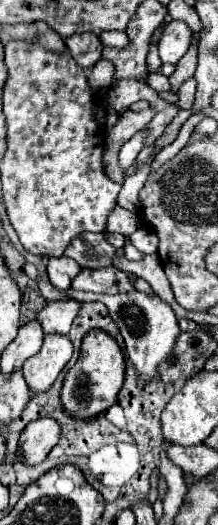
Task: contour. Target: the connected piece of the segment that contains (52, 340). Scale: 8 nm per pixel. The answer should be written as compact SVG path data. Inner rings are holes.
M46 335L38 355L28 359L22 367L26 385L32 393L48 391L60 371L72 357L72 341L64 335Z

